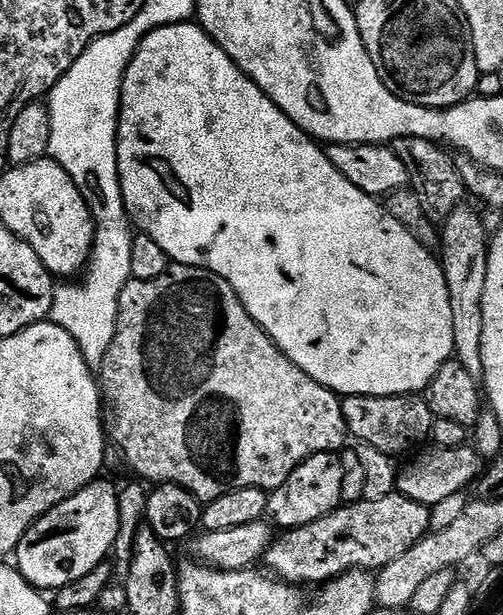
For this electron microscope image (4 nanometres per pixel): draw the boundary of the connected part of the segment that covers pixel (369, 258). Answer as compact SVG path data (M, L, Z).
M194 22L174 23L149 33L141 41L137 53L123 75L123 94L119 113L117 140L119 184L128 216L140 232L146 233L165 249L172 264L203 267L219 275L237 293L245 309L265 329L265 333L280 349L323 387L340 397L349 395L415 395L426 392L428 385L455 354L453 345L453 305L449 305L449 285L445 281L442 262L433 251L421 245L409 229L394 219L374 195L361 193L329 161L326 150L305 134L282 111L254 79L236 65L219 48L211 36Z

